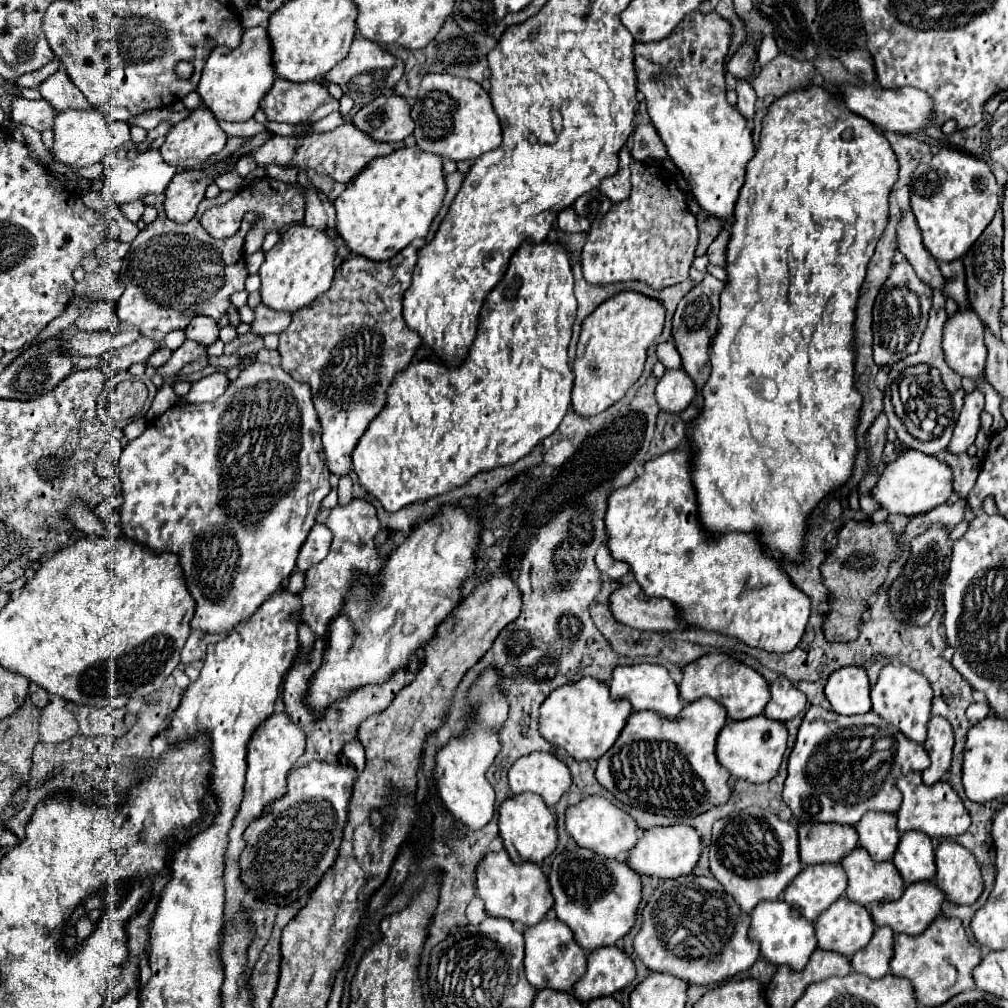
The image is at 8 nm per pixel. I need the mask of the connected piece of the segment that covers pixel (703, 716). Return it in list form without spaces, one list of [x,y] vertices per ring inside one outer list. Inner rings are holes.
[[[698,699],[688,703],[680,717],[666,719],[656,715],[654,711],[638,711],[628,717],[628,725],[624,725],[616,745],[608,753],[598,759],[596,779],[598,783],[608,789],[618,801],[666,817],[688,819],[708,811],[710,807],[724,805],[730,797],[730,773],[716,761],[716,737],[726,721],[726,709],[714,699]]]

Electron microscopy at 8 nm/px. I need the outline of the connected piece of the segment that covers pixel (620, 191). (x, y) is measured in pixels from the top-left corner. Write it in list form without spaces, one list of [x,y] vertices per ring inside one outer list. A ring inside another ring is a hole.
[[[624,147],[620,151],[620,169],[614,177],[608,177],[600,183],[600,191],[612,201],[612,203],[620,203],[630,195],[630,161],[632,155],[628,153],[628,149]]]

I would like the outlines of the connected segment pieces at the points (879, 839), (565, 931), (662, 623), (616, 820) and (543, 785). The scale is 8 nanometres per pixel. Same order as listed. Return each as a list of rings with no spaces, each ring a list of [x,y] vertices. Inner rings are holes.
[[[868,811],[856,825],[854,825],[860,847],[868,851],[874,863],[882,863],[892,859],[900,833],[896,829],[896,815],[894,813],[876,813]]]
[[[540,921],[532,927],[524,929],[524,941],[526,941],[526,957],[524,957],[524,969],[526,979],[536,989],[556,989],[556,991],[572,991],[574,983],[586,973],[586,951],[574,941],[572,931],[560,923],[554,921]]]
[[[634,581],[612,593],[610,609],[616,621],[622,621],[624,625],[636,627],[640,631],[688,629],[684,621],[676,617],[676,609],[672,609],[672,601],[664,601],[662,597],[658,599],[648,597]]]
[[[590,795],[578,805],[566,809],[566,831],[578,847],[592,849],[594,853],[600,853],[608,859],[614,859],[618,853],[628,853],[638,841],[638,827],[634,819],[600,795]]]
[[[530,753],[520,757],[508,771],[512,793],[536,793],[552,809],[572,785],[568,767],[552,753]]]

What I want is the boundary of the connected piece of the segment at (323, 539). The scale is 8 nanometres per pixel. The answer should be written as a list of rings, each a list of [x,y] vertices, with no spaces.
[[[316,523],[304,541],[298,555],[298,569],[306,571],[312,565],[318,565],[328,555],[328,545],[332,543],[332,531],[326,525]]]

